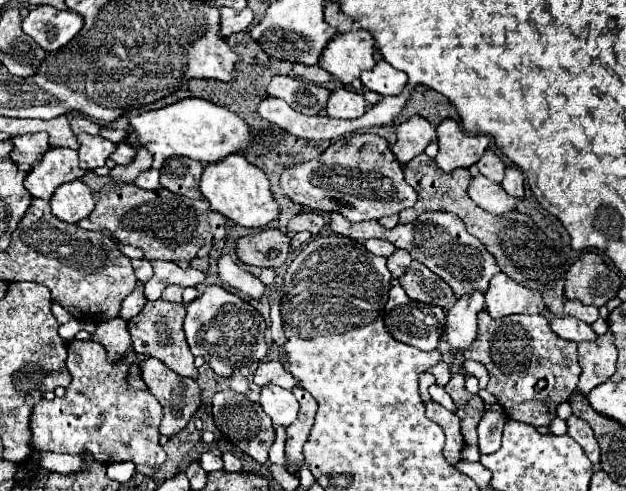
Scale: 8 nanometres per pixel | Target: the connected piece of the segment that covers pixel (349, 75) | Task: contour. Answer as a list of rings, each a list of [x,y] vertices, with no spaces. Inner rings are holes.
[[[355,28],[343,34],[337,34],[325,48],[321,64],[335,80],[351,84],[363,70],[375,66],[375,40],[367,30]]]

